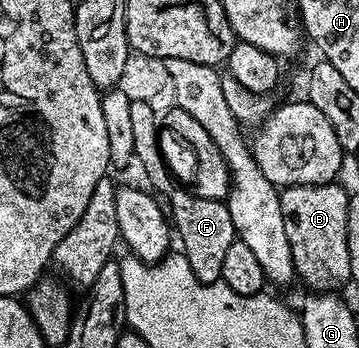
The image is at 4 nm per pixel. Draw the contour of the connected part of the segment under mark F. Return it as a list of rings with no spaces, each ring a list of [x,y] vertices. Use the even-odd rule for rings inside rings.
[[[175,187],[171,192],[171,208],[169,204],[169,220],[174,235],[178,243],[179,240],[183,243],[181,251],[196,278],[203,284],[214,284],[221,274],[221,261],[225,259],[229,246],[233,246],[237,239],[233,218],[229,218],[229,210],[224,201],[201,198],[186,187]]]

